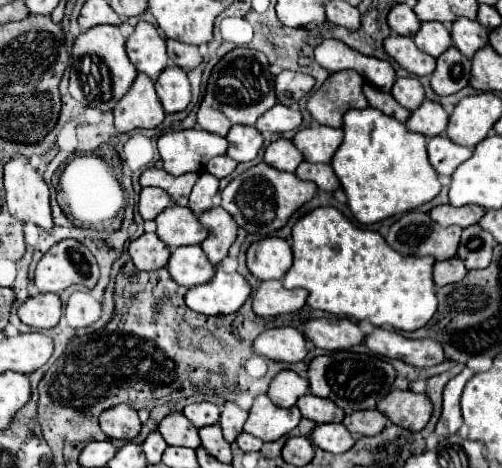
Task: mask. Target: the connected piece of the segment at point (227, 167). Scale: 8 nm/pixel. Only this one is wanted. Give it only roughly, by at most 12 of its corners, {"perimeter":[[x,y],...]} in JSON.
{"perimeter":[[227,155],[213,157],[205,171],[215,177],[227,177],[237,167]]}

